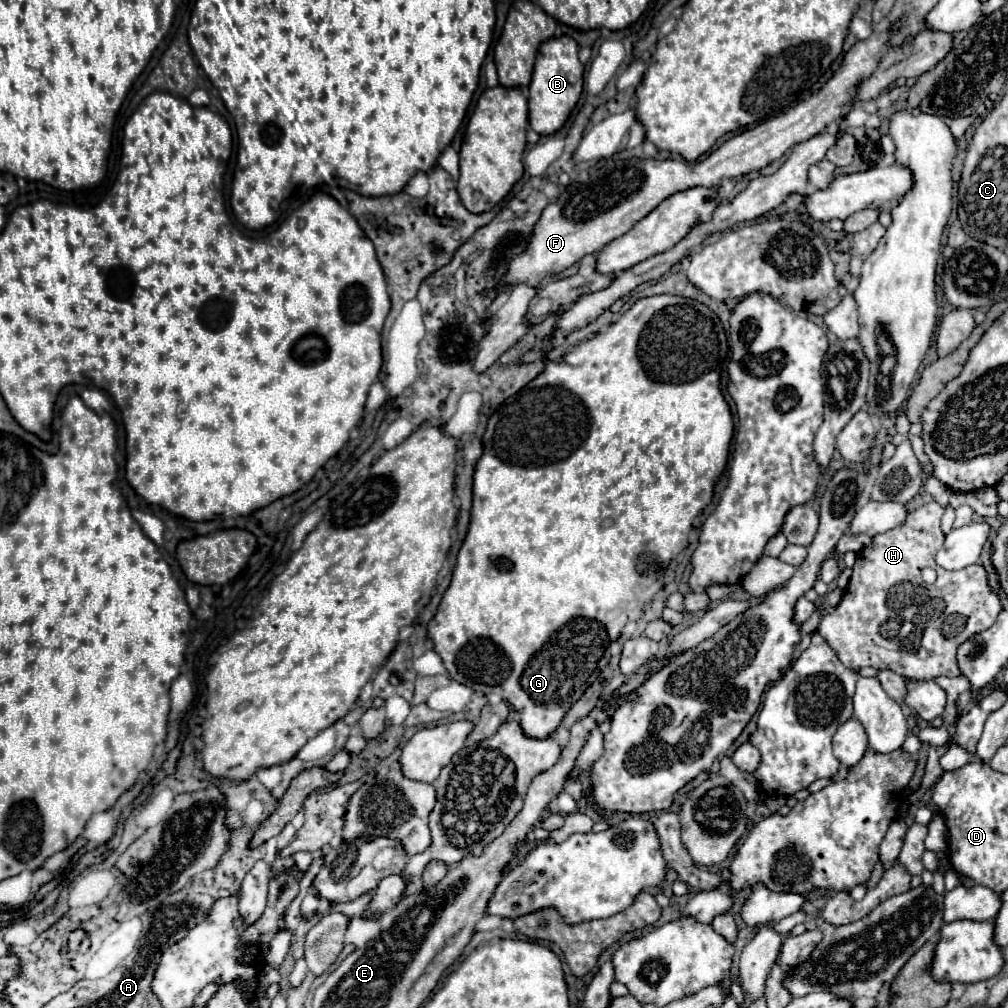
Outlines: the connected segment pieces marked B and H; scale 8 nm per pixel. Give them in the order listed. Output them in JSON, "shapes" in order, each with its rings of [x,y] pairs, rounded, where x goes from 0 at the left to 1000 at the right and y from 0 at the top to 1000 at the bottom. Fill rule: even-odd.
{"shapes":[[[[557,35],[537,43],[525,82],[525,124],[535,134],[551,132],[563,120],[566,108],[572,104],[578,86],[578,63],[572,57],[574,45],[568,37]]],[[[918,499],[902,507],[896,521],[868,531],[866,539],[850,549],[846,570],[842,574],[834,598],[828,602],[826,608],[814,614],[814,620],[811,624],[840,664],[884,664],[898,674],[928,674],[934,670],[949,672],[949,642],[957,634],[981,624],[987,618],[993,606],[993,596],[979,582],[977,564],[967,559],[959,564],[938,566],[928,559],[928,549],[938,535],[938,531],[934,529],[934,513],[936,503],[932,499]],[[918,563],[924,563],[930,568],[926,580],[920,580],[914,572],[914,566]]]]}

